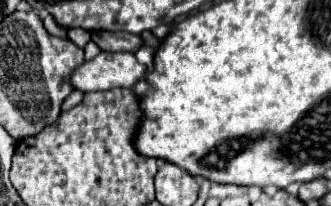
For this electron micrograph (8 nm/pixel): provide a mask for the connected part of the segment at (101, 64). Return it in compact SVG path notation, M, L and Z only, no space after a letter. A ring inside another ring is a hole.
M102 51L90 61L84 61L80 69L72 73L74 89L84 93L88 91L106 91L116 87L134 87L144 79L148 67L138 63L134 53L108 53Z

